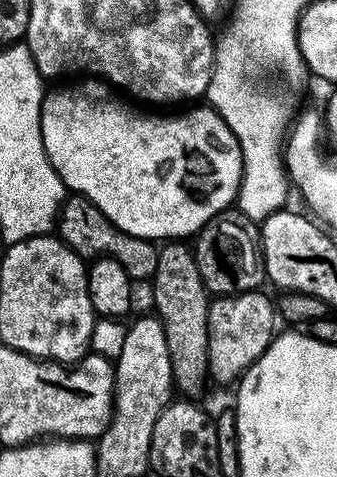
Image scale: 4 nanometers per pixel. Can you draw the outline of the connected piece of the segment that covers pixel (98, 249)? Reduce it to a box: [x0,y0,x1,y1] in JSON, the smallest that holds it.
[55,196,158,280]

